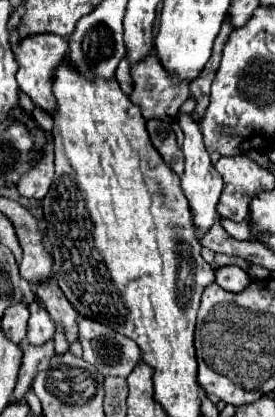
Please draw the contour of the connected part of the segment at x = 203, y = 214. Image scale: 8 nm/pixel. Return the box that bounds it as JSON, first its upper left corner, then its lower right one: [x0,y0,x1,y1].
[179,113,223,237]

